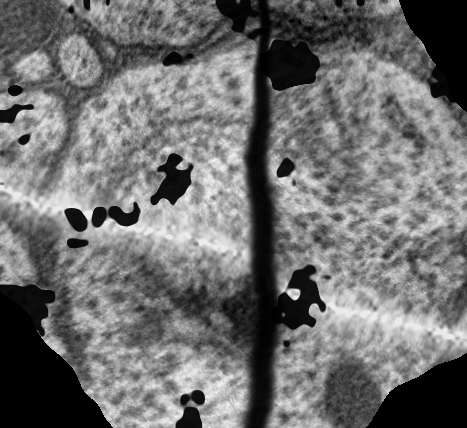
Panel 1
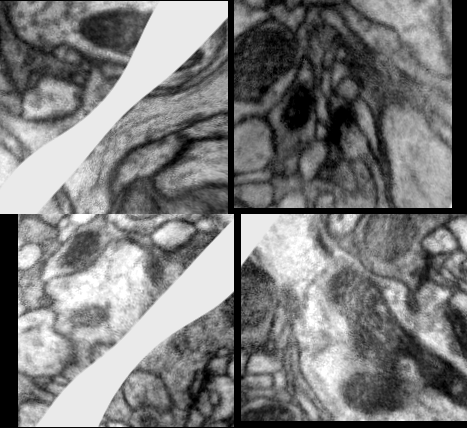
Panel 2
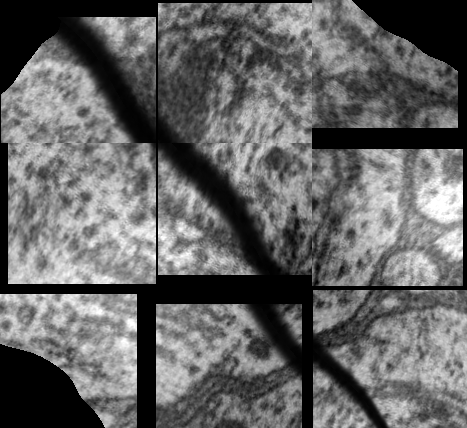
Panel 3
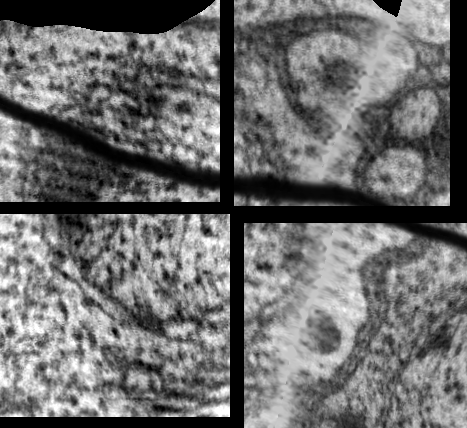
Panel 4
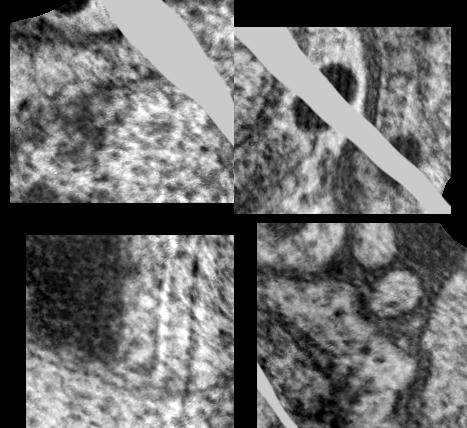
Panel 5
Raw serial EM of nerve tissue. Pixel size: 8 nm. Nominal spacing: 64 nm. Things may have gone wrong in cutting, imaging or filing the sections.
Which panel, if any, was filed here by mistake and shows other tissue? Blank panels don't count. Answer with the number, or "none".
2

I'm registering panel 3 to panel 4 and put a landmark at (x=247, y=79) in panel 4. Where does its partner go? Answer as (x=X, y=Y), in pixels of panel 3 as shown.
(x=369, y=97)

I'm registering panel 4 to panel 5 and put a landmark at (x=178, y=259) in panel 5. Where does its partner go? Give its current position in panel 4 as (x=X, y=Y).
(x=165, y=192)

